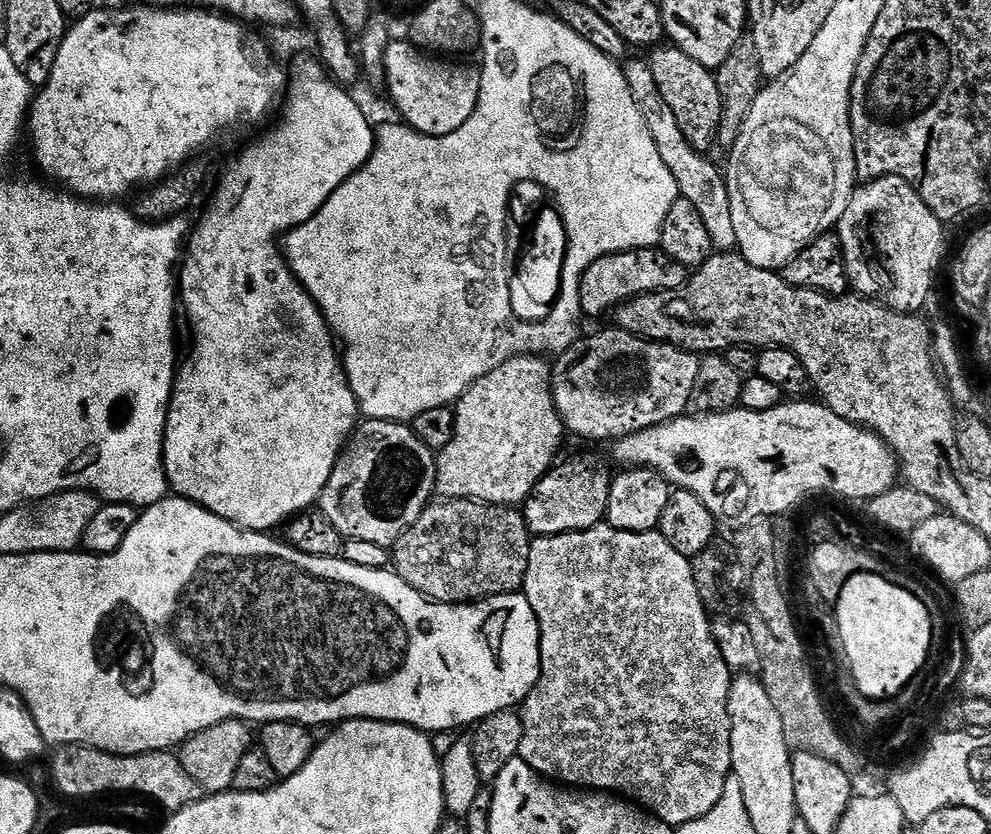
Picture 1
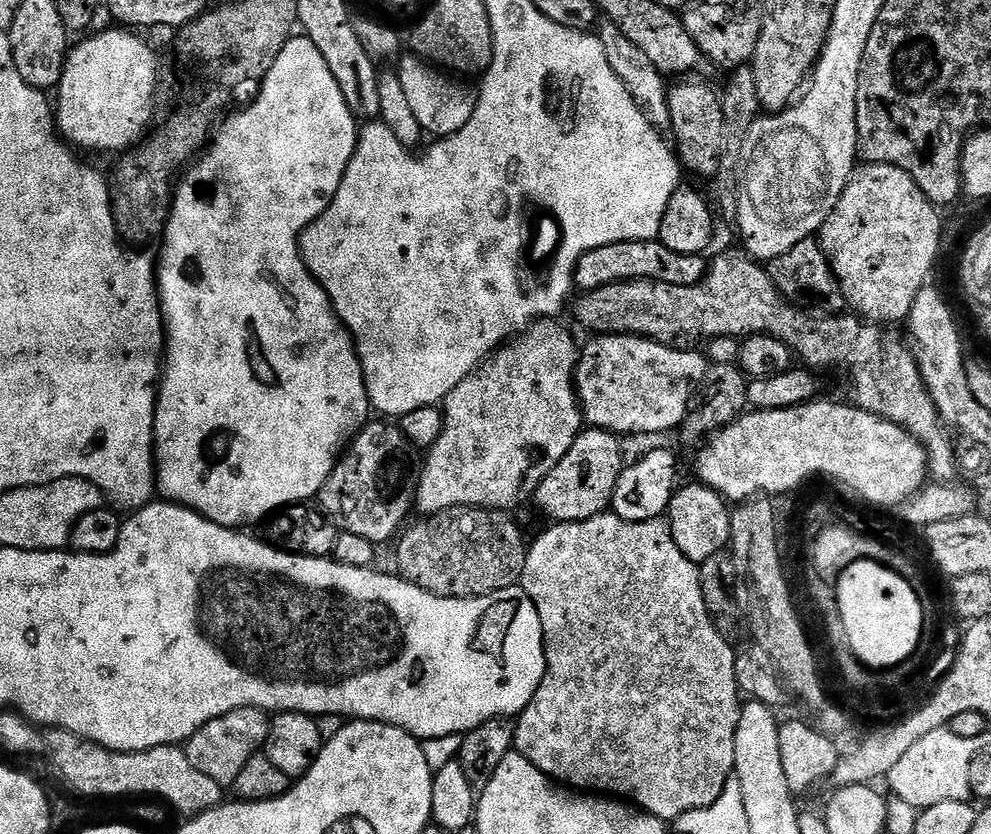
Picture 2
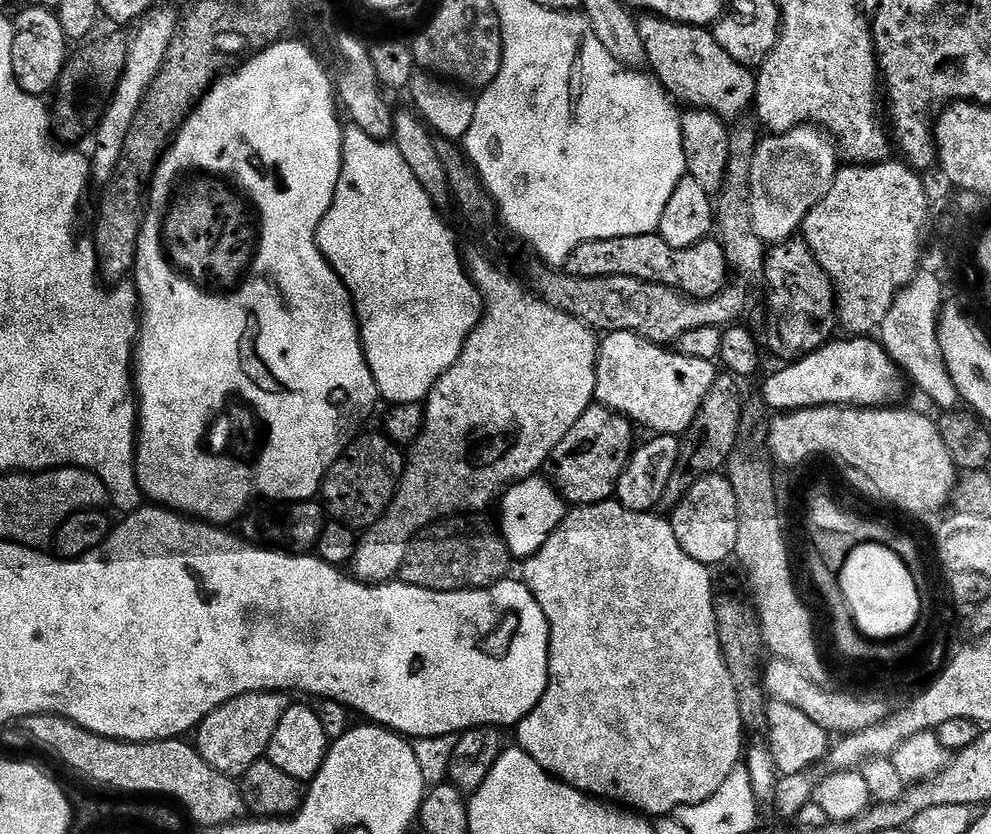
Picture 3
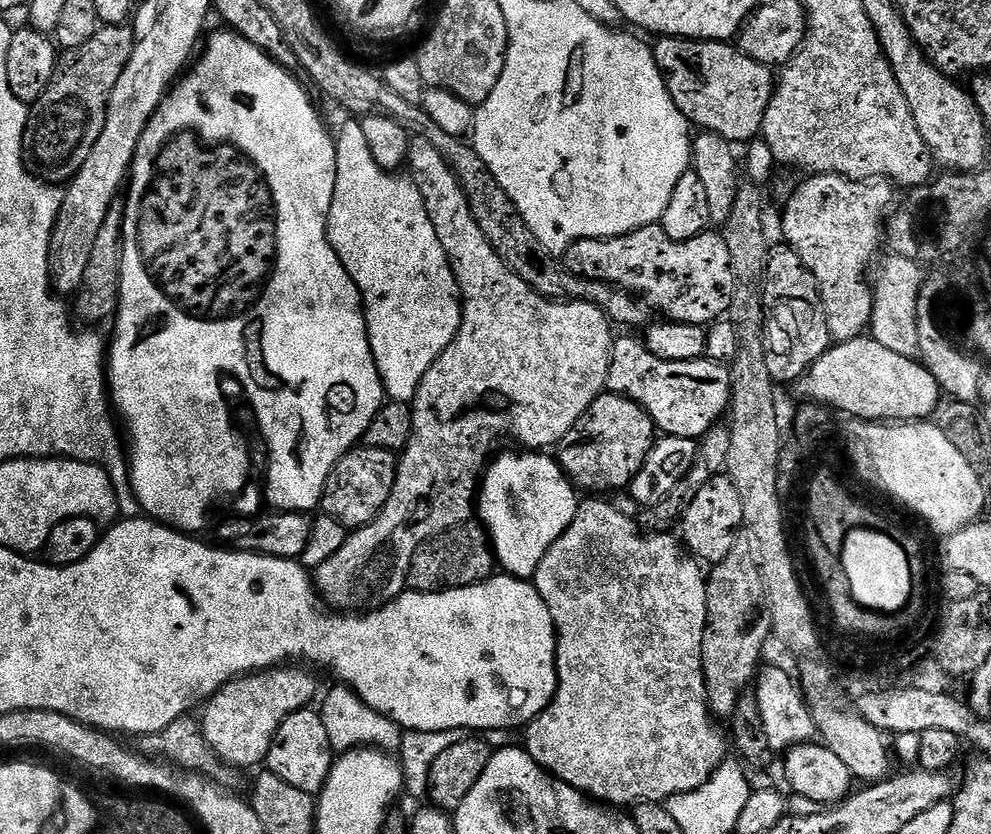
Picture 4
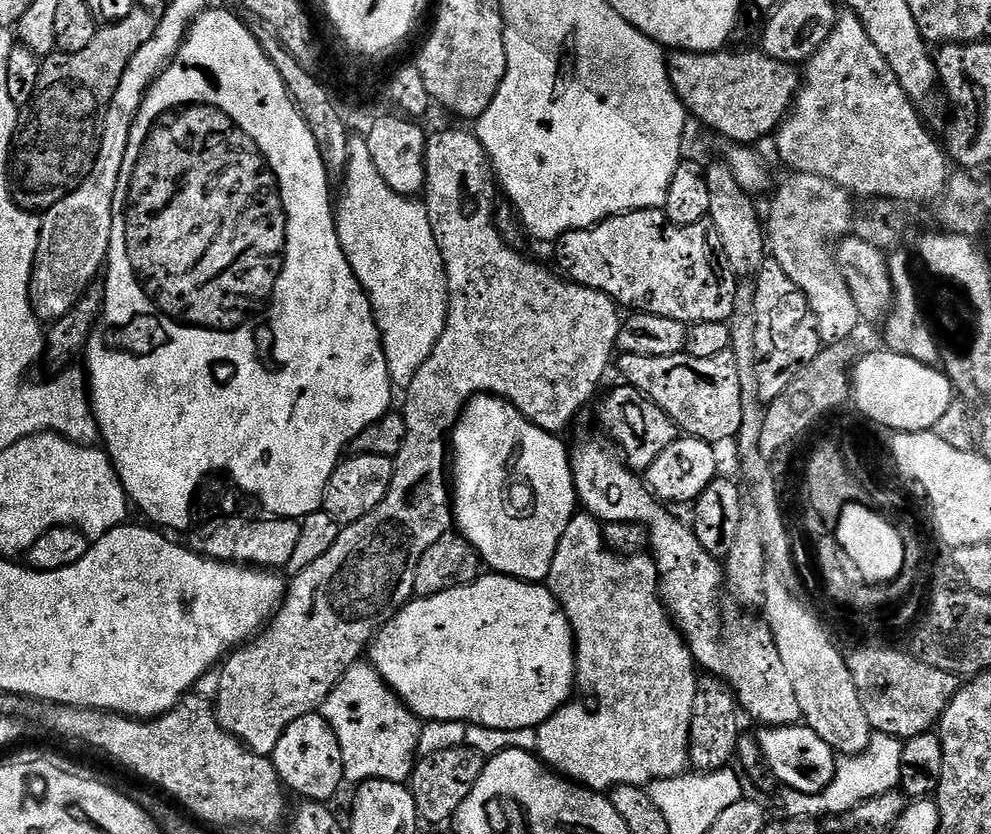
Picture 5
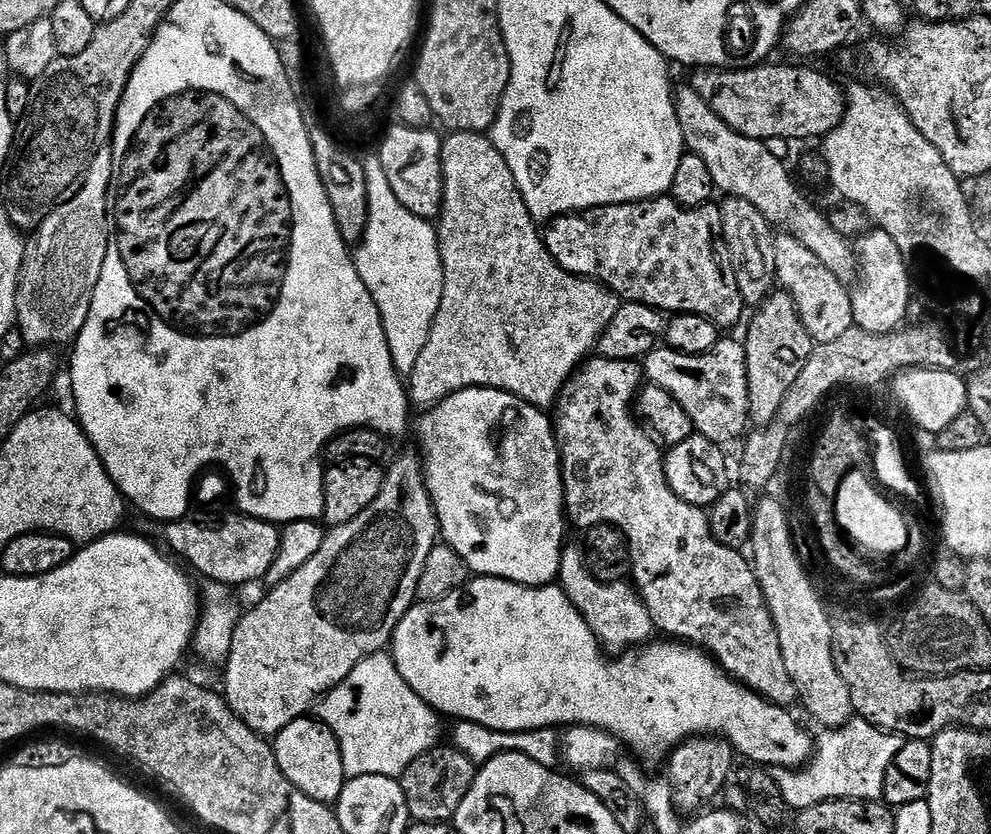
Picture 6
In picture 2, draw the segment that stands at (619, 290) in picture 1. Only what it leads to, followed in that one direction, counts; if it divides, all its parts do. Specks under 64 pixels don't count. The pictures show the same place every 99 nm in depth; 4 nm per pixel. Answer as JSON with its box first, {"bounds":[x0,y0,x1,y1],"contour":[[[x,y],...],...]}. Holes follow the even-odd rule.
{"bounds":[574,240,709,293],"contour":[[[627,240],[614,242],[610,246],[598,246],[598,250],[590,250],[578,262],[574,284],[581,293],[589,293],[600,287],[622,283],[627,280],[653,280],[658,283],[668,283],[674,286],[694,286],[708,274],[709,261],[703,255],[691,256],[690,254],[674,254],[666,245],[655,240]]]}

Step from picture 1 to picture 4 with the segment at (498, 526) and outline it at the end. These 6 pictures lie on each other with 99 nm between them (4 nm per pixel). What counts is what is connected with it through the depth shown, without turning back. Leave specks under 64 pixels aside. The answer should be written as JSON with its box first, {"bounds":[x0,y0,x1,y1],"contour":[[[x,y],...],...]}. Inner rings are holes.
{"bounds":[408,522,494,592],"contour":[[[469,522],[431,536],[422,546],[418,546],[414,562],[410,562],[408,588],[413,592],[445,592],[481,584],[493,572],[494,549],[490,537],[479,523]]]}

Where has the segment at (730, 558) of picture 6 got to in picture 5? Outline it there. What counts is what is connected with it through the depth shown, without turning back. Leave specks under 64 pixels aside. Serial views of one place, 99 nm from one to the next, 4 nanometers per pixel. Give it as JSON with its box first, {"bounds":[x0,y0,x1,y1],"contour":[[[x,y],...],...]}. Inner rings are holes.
{"bounds":[570,439,802,728],"contour":[[[603,439],[600,440],[588,440],[585,444],[580,444],[577,448],[573,447],[570,452],[570,459],[572,462],[572,477],[574,478],[574,486],[576,487],[576,498],[579,507],[583,509],[585,513],[589,516],[596,517],[597,520],[601,522],[634,522],[635,524],[643,524],[645,528],[648,529],[650,533],[650,555],[656,562],[656,568],[660,571],[660,591],[664,598],[664,606],[668,609],[669,616],[672,617],[677,628],[680,629],[684,634],[685,640],[688,641],[688,646],[692,650],[692,657],[696,659],[697,665],[705,673],[718,676],[722,680],[727,680],[728,685],[732,687],[733,692],[736,693],[739,701],[740,707],[745,713],[748,712],[756,720],[761,720],[761,725],[770,728],[785,728],[791,724],[801,723],[802,717],[800,714],[800,707],[798,706],[798,697],[794,695],[794,686],[790,683],[790,678],[786,674],[786,666],[782,666],[782,654],[778,654],[778,646],[774,642],[772,637],[772,632],[768,629],[767,623],[763,619],[757,618],[755,620],[752,616],[740,616],[733,620],[732,628],[724,628],[724,612],[720,609],[720,590],[722,594],[722,589],[726,584],[726,577],[724,575],[724,570],[721,561],[715,556],[711,556],[708,551],[702,546],[702,542],[698,542],[695,532],[692,531],[691,527],[687,523],[684,524],[675,516],[672,511],[669,510],[661,501],[657,500],[655,496],[652,495],[651,488],[648,487],[647,483],[643,479],[640,480],[635,471],[629,468],[627,463],[622,459],[621,453],[617,451],[611,443],[605,442]]]}

